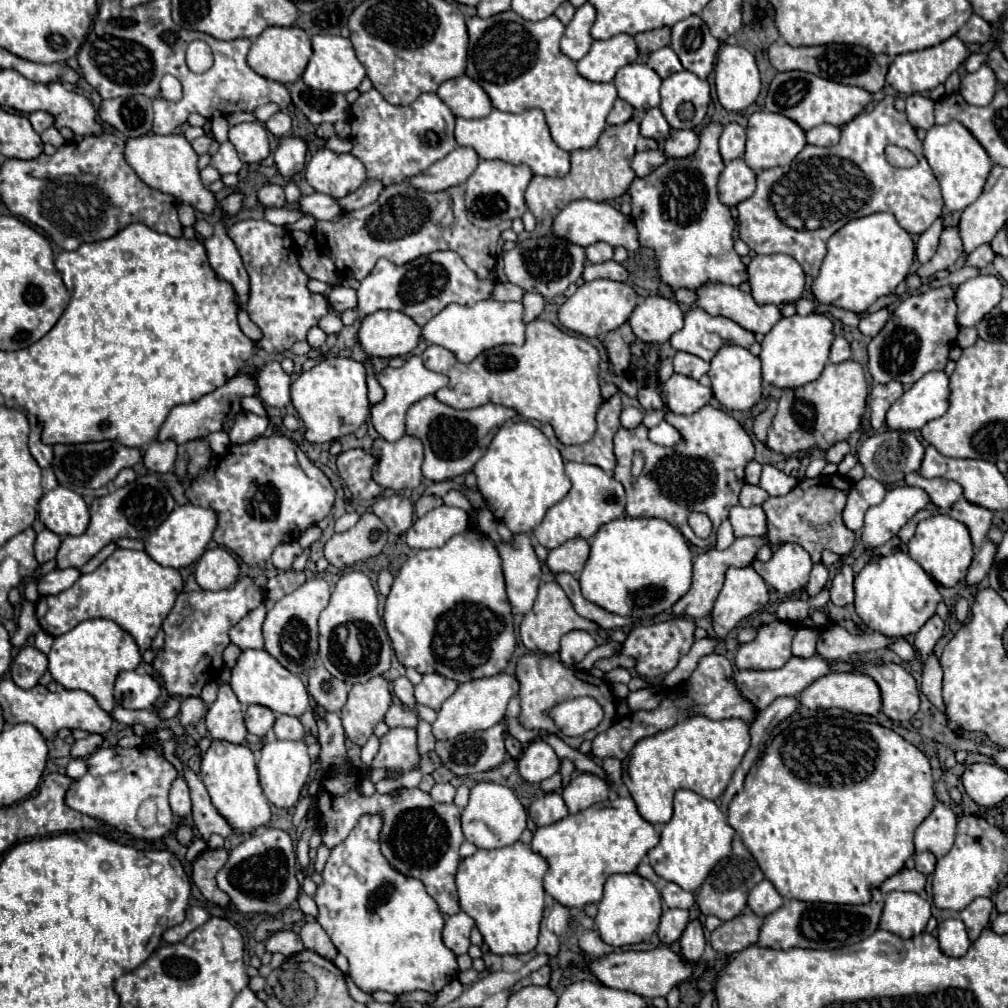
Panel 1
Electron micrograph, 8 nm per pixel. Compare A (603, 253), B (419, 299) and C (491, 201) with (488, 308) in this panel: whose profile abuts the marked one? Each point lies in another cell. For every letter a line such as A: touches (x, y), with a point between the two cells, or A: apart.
A: apart
B: touches (457, 304)
C: apart

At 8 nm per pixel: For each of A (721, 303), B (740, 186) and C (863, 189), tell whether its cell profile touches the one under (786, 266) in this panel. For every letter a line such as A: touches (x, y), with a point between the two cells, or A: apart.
A: touches (763, 304)
B: apart
C: touches (785, 254)

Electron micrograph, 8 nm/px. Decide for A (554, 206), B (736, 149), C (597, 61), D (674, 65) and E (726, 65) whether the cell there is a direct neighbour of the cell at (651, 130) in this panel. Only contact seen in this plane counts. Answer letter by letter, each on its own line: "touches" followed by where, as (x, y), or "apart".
A: touches (646, 136)
B: apart
C: apart
D: apart
E: apart

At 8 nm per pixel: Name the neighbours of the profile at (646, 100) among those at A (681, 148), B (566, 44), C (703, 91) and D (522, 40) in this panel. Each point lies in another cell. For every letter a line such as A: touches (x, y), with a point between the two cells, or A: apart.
A: apart
B: apart
C: touches (659, 93)
D: touches (615, 88)

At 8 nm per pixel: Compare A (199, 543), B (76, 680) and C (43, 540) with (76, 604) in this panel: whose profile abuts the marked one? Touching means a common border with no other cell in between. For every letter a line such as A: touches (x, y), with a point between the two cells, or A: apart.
A: touches (158, 562)
B: touches (108, 619)
C: apart

